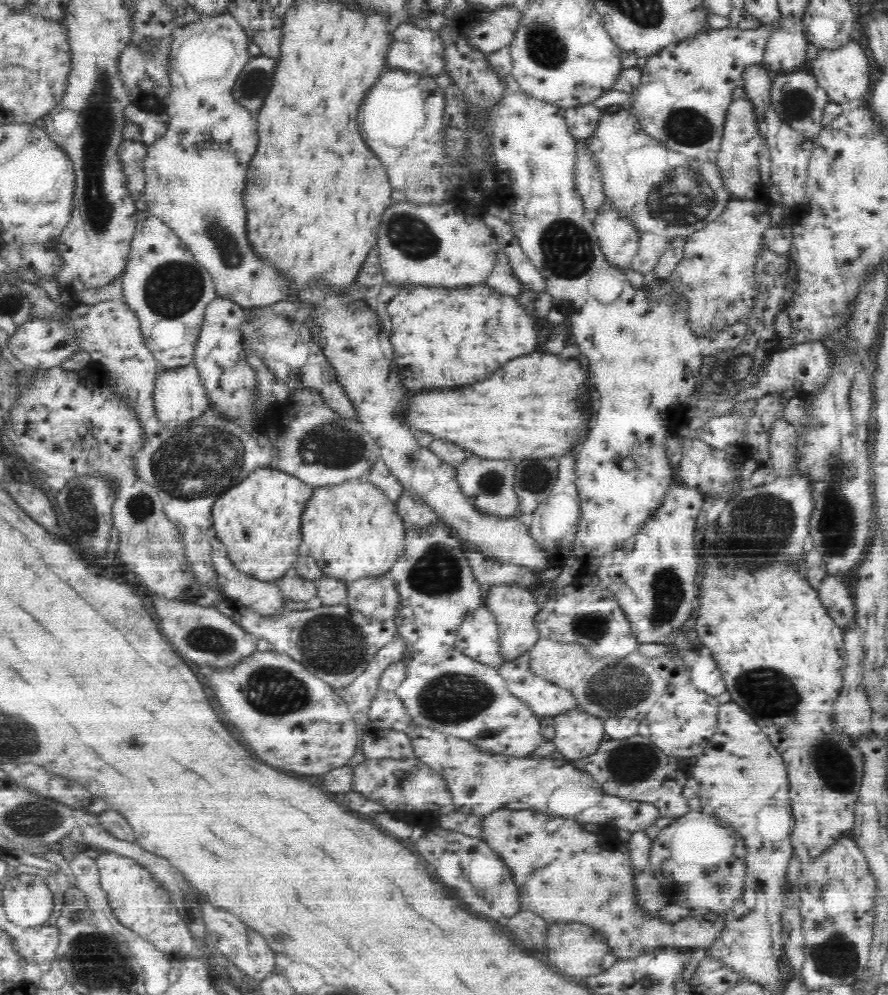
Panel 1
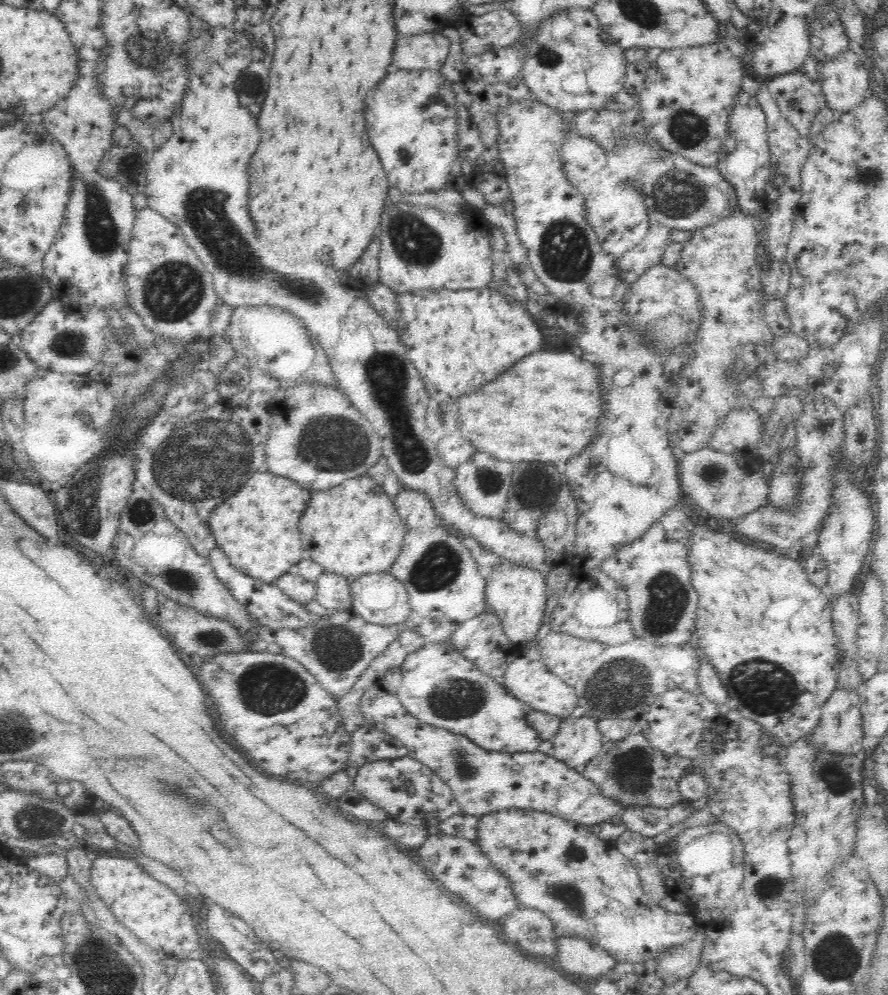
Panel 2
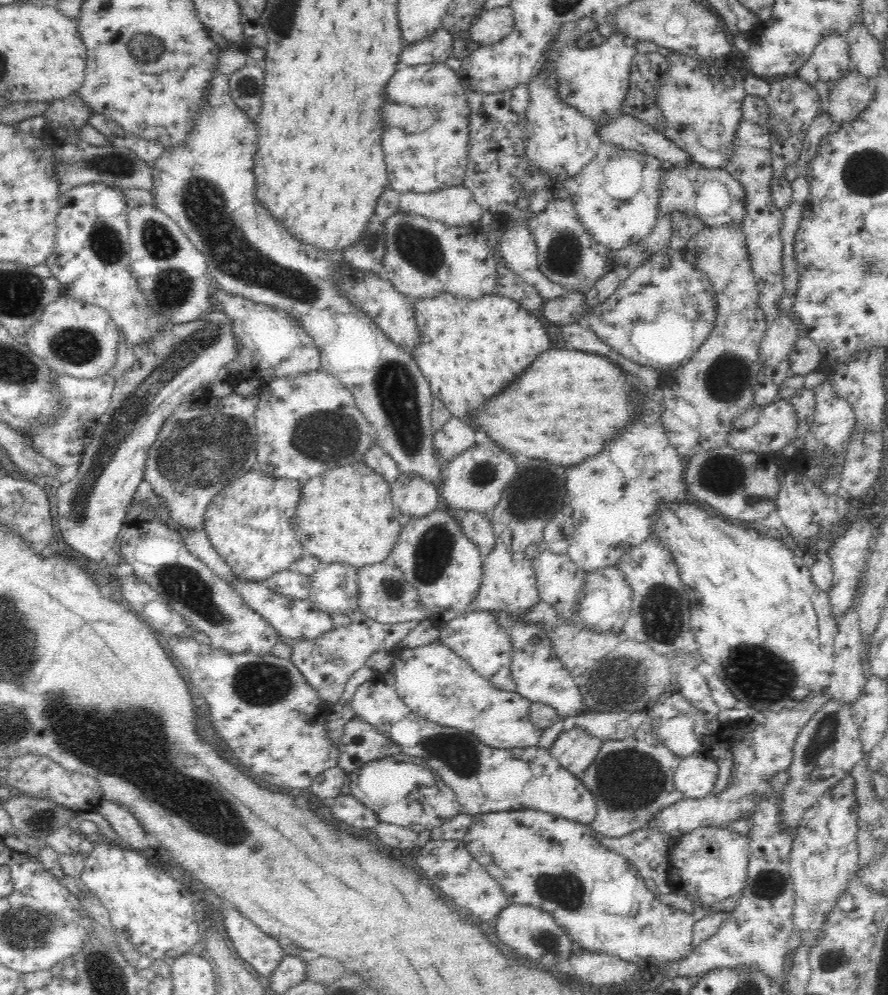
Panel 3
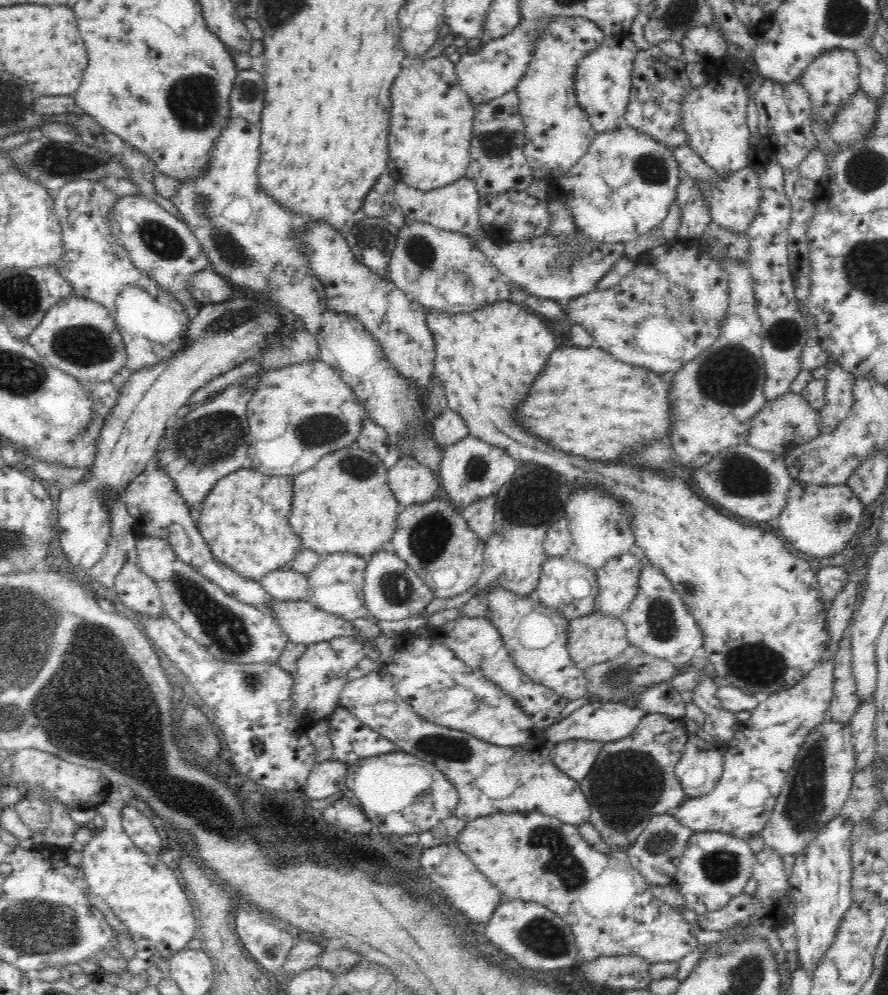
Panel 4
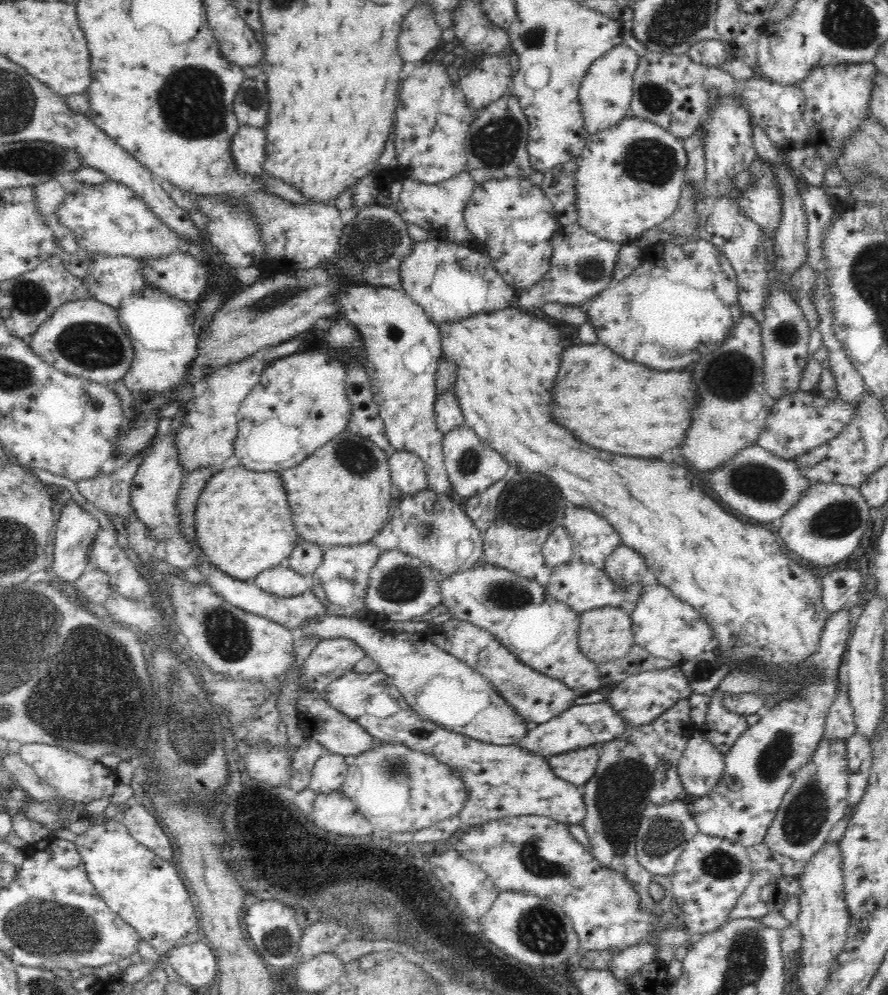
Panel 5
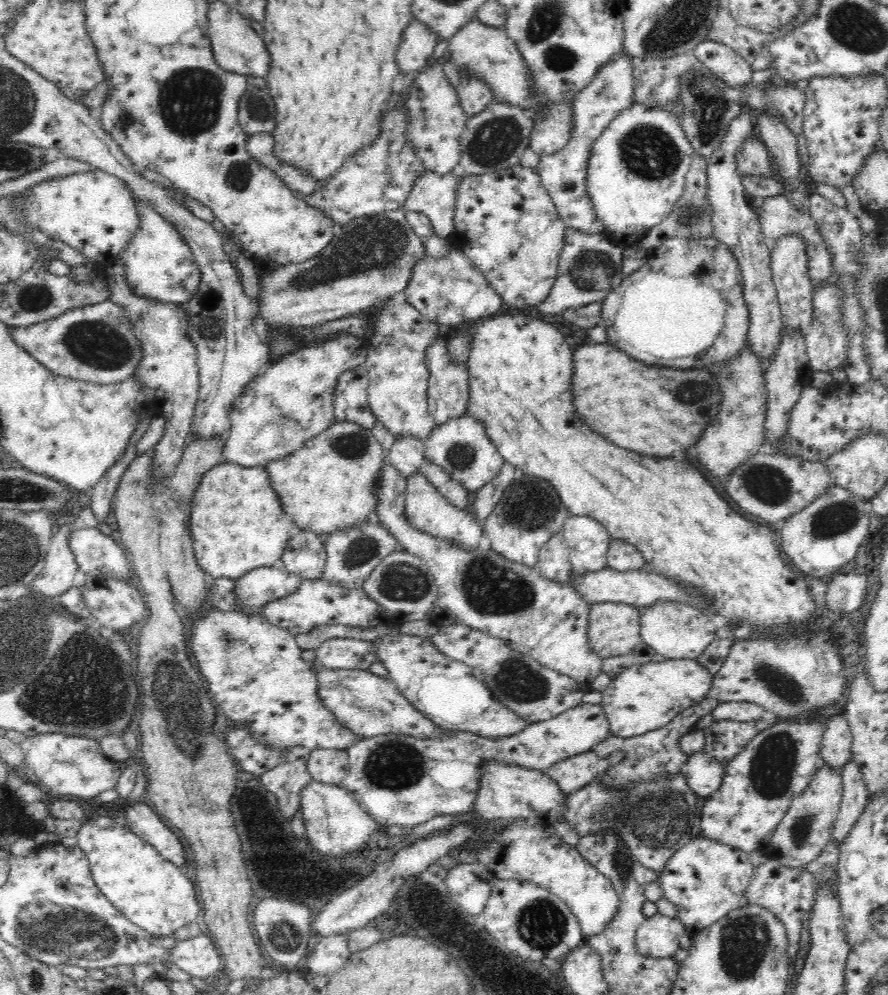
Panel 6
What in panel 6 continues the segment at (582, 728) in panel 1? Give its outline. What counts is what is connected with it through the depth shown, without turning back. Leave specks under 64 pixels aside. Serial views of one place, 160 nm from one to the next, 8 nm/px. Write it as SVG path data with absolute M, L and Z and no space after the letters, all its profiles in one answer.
M592 751L578 754L548 768L548 774L556 778L562 793L570 795L588 785L598 776L599 757Z

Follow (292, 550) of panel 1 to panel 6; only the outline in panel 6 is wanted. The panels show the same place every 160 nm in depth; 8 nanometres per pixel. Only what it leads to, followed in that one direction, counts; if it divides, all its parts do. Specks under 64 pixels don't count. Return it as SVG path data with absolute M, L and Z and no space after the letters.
M228 462L213 466L202 476L202 484L194 500L198 506L190 514L192 538L196 540L194 550L196 550L200 568L211 574L213 578L230 578L235 581L255 568L280 565L282 552L286 550L288 541L294 539L296 534L303 532L283 511L278 493L270 486L268 471L260 466L244 467Z

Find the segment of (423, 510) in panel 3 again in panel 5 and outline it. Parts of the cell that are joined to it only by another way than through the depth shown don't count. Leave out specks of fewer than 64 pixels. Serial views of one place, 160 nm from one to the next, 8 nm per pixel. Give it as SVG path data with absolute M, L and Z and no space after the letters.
M396 451L389 458L391 484L398 488L404 497L428 489L424 461L413 452Z

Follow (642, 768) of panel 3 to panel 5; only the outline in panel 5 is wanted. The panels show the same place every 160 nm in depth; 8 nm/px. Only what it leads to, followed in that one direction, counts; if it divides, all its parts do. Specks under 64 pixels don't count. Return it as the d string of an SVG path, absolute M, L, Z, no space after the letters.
M689 699L679 700L674 706L672 706L672 708L669 708L665 713L662 713L658 718L656 718L655 721L637 727L628 727L626 730L624 730L623 736L621 738L612 739L611 742L599 745L600 758L596 768L596 774L594 774L594 776L588 779L588 782L585 782L584 784L583 800L585 801L585 808L587 813L586 816L584 816L584 820L581 824L585 828L589 841L593 846L591 848L592 855L594 855L594 858L596 858L598 862L602 863L602 865L607 866L607 868L610 868L611 870L622 872L628 878L629 882L636 884L634 889L636 889L636 891L638 891L638 895L640 895L640 907L642 907L642 909L653 912L655 911L654 907L656 906L656 902L654 902L654 899L650 897L650 893L648 893L648 886L656 882L661 884L665 888L666 892L670 892L670 894L672 894L672 891L670 891L672 888L671 878L670 876L660 877L659 875L652 875L648 873L648 871L644 869L644 866L642 866L637 861L636 832L638 830L638 826L640 825L640 818L642 818L642 813L645 812L645 809L649 805L668 805L669 803L675 802L676 800L684 799L687 797L684 792L685 788L683 787L682 781L680 780L680 775L678 775L677 768L680 762L680 758L682 758L684 752L686 751L688 742L690 738L692 738L692 734L695 734L695 731L698 730L690 718L690 711L691 708L689 705Z

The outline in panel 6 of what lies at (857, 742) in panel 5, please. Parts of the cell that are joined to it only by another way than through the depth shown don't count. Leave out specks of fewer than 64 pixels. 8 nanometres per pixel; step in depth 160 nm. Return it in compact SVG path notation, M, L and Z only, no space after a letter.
M851 758L850 762L846 762L843 766L841 772L843 800L832 832L832 839L836 840L838 844L848 836L852 827L864 812L870 798L862 770L855 760Z

